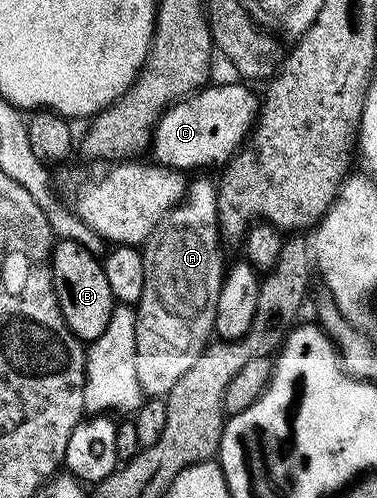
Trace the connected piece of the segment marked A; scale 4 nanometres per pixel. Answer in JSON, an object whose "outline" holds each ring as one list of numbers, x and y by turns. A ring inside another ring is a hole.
{"outline":[[193,178,189,182,188,190,184,192,184,197,180,200,180,204,156,226,154,233,142,247,145,263,145,285,142,288,141,299,134,308,137,335,137,377,142,391,148,397,167,397,170,389,174,389,174,384,186,373,186,369,190,369,190,365,194,365,194,361,198,361,198,357,204,352,204,348,208,346,214,335,212,330,214,313,218,309,218,293,222,289,222,281,224,280,224,272,226,270,224,255,220,252,220,215,222,215,222,209,218,205,218,197,216,196,217,184,213,180,211,183,208,179,195,179]]}

